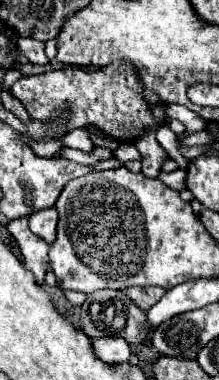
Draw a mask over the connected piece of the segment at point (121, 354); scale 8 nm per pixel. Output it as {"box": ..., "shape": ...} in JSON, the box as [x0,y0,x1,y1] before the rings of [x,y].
{"box":[90,337,130,363],"shape":[[[100,337],[100,339],[90,339],[92,341],[92,351],[96,359],[104,363],[126,363],[130,359],[130,347],[122,337]]]}

